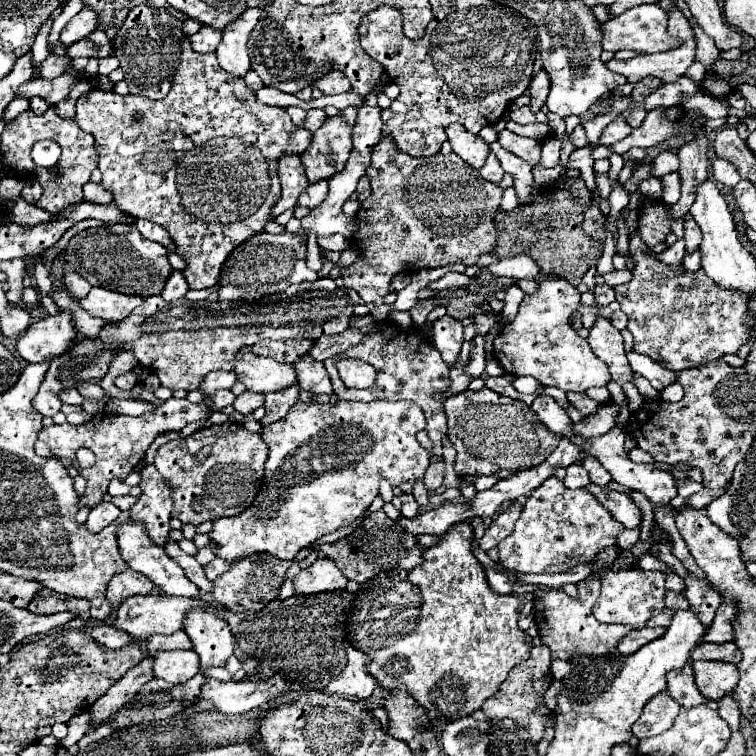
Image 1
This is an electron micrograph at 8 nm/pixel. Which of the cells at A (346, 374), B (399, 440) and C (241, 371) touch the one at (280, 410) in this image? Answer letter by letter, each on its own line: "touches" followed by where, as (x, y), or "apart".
A: apart
B: touches (282, 418)
C: touches (282, 390)

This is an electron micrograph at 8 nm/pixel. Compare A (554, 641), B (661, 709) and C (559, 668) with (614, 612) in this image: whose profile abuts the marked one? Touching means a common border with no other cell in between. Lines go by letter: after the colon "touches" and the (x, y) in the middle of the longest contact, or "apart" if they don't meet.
A: touches (604, 622)
B: apart
C: apart

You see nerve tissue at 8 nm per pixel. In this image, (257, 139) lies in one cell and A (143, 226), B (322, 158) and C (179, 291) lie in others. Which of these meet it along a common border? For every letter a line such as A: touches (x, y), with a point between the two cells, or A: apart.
A: touches (163, 228)
B: touches (309, 144)
C: touches (185, 280)

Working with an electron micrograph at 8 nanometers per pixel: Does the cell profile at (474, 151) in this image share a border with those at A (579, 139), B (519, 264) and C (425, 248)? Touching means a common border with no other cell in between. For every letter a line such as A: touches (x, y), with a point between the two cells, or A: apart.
A: apart
B: apart
C: touches (465, 161)

